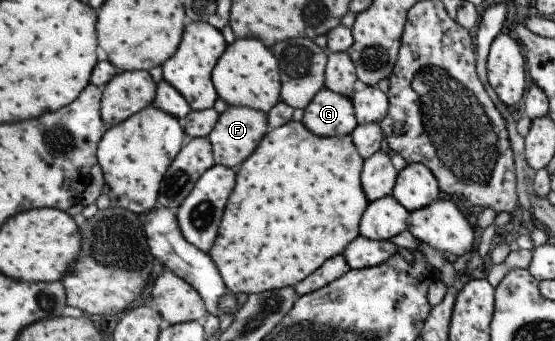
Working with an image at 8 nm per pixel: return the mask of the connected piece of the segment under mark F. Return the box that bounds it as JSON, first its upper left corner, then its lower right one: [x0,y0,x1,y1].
[206,106,267,170]

